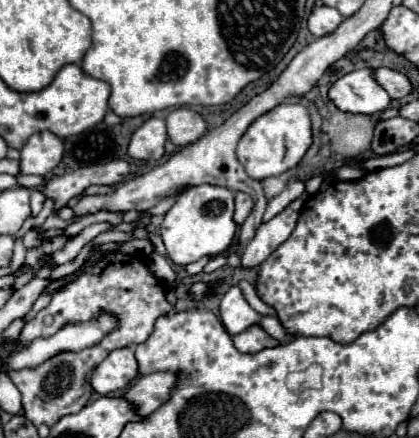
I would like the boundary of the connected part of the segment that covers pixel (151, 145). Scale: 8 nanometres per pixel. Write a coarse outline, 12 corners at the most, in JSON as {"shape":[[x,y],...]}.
{"shape":[[149,117],[127,147],[133,159],[165,155],[165,121]]}

